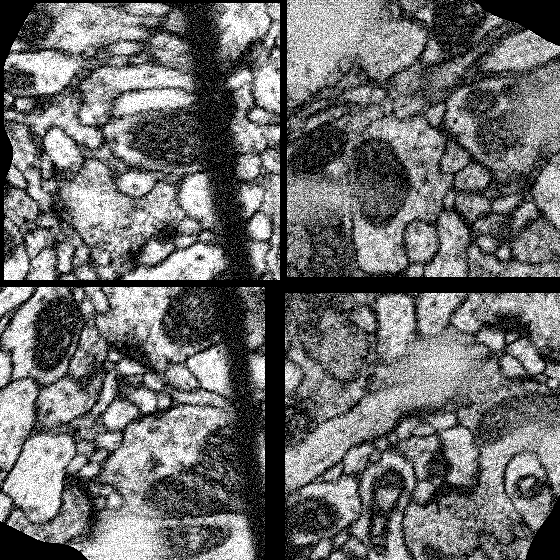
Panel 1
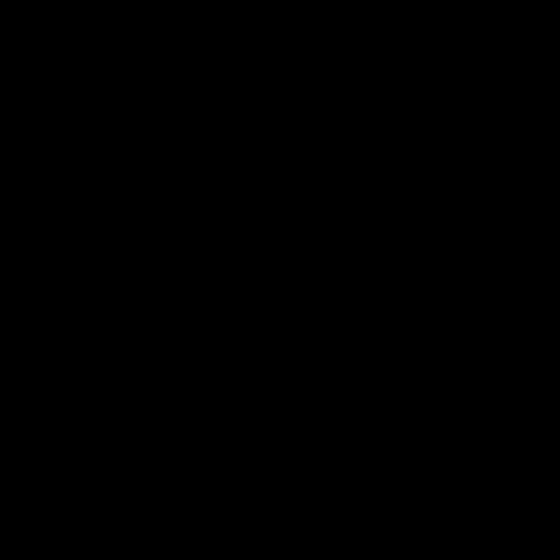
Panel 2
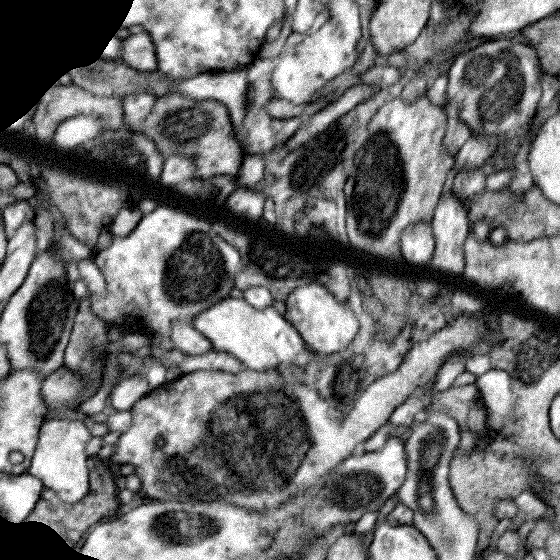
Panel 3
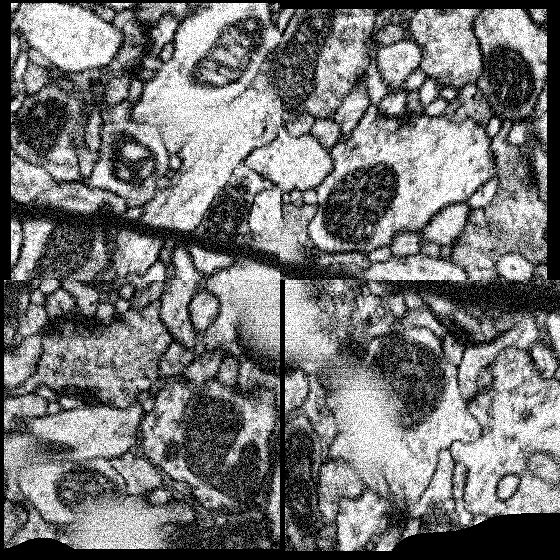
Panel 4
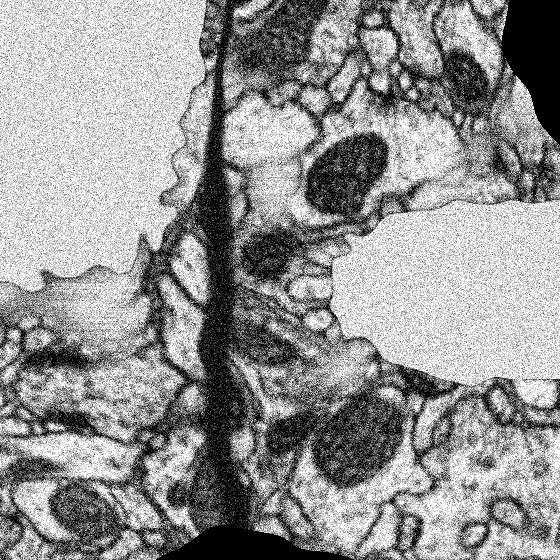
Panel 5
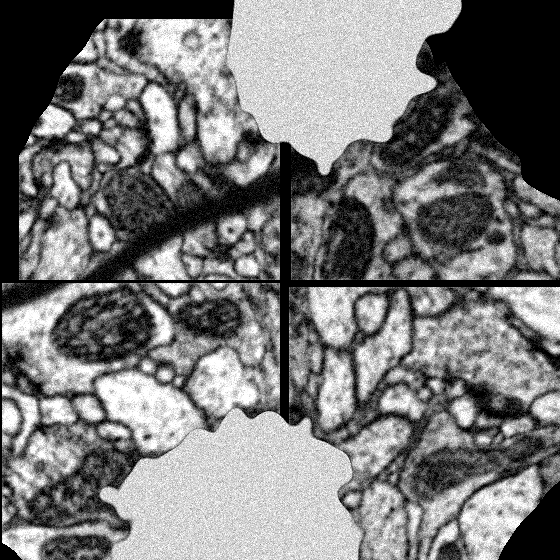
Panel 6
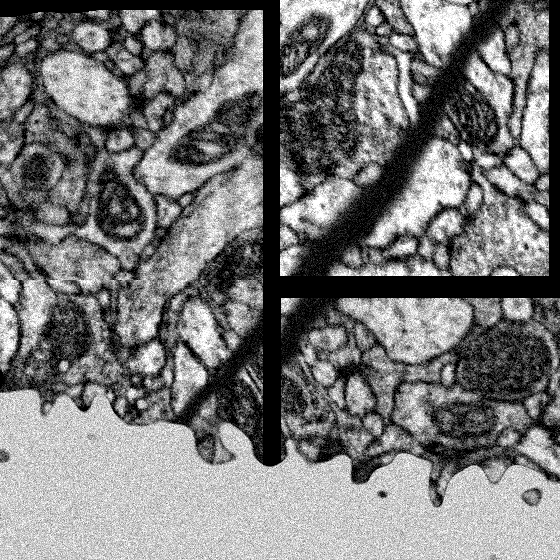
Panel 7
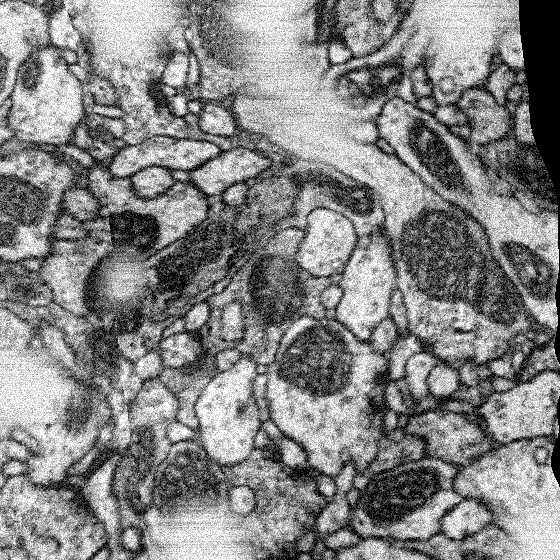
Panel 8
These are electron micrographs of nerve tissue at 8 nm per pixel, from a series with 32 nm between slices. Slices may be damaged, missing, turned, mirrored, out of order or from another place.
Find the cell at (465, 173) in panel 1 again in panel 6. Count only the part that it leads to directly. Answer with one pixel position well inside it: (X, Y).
(411, 271)

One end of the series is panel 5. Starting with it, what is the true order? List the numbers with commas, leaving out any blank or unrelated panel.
5, 4, 6, 7, 8, 1, 3

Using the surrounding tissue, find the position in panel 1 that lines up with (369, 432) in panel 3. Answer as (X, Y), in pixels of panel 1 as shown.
(325, 465)

